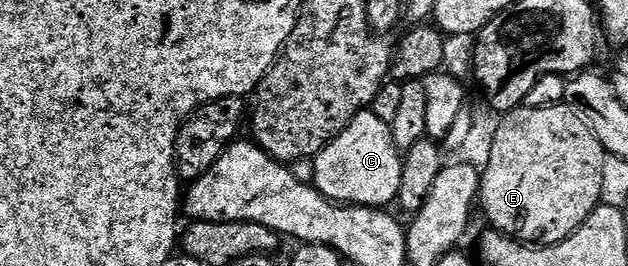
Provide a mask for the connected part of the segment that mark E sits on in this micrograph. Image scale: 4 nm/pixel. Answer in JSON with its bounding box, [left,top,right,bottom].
[478,104,605,246]

